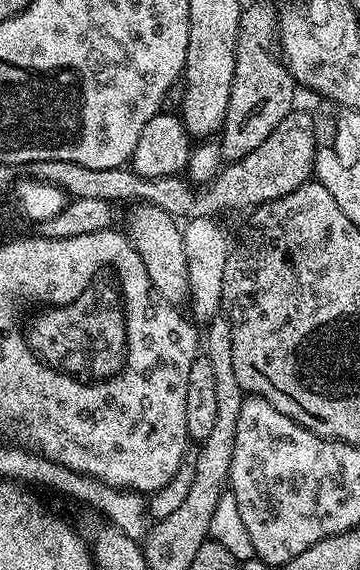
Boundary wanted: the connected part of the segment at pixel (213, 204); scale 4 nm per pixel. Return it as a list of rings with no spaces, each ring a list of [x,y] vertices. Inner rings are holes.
[[[293,111],[269,134],[269,139],[257,147],[257,151],[249,151],[240,161],[224,164],[219,173],[198,191],[193,188],[191,181],[182,176],[174,177],[142,177],[134,173],[130,167],[122,169],[94,169],[93,167],[81,167],[81,163],[69,163],[68,161],[33,161],[29,166],[29,177],[33,181],[44,181],[50,185],[56,185],[71,199],[105,199],[112,203],[131,200],[131,203],[146,203],[161,207],[161,211],[171,214],[177,219],[190,219],[192,217],[214,218],[223,208],[235,209],[240,205],[244,211],[257,205],[264,205],[266,201],[281,199],[281,195],[289,195],[289,191],[297,191],[304,183],[312,180],[315,172],[315,121],[307,113]]]

